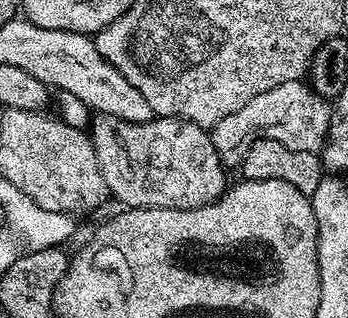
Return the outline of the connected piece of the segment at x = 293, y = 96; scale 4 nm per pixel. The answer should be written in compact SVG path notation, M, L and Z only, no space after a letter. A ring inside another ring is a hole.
M286 81L274 89L266 89L266 93L258 93L258 97L254 97L254 101L246 101L238 113L230 113L230 117L218 121L210 131L212 144L221 163L228 169L235 168L238 157L259 139L278 141L286 149L295 151L319 152L328 139L332 113L329 100L317 95L307 82Z

